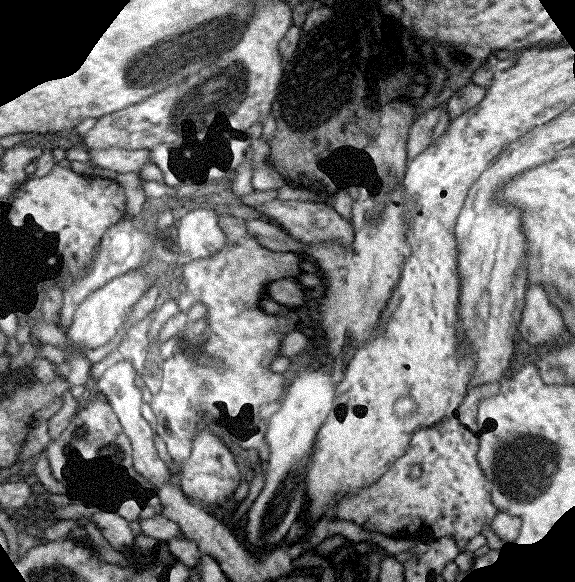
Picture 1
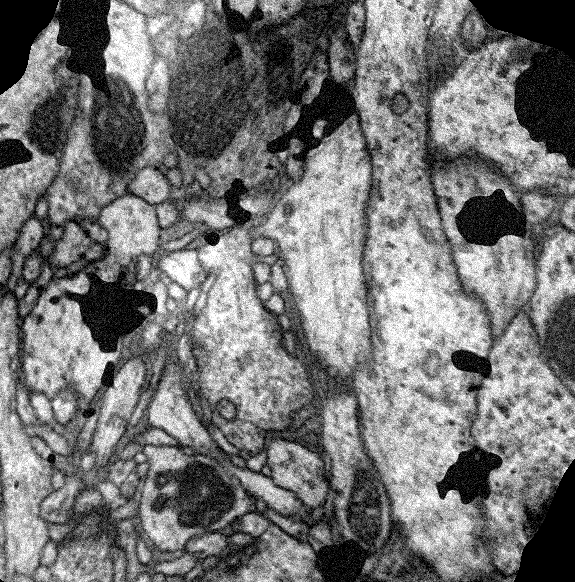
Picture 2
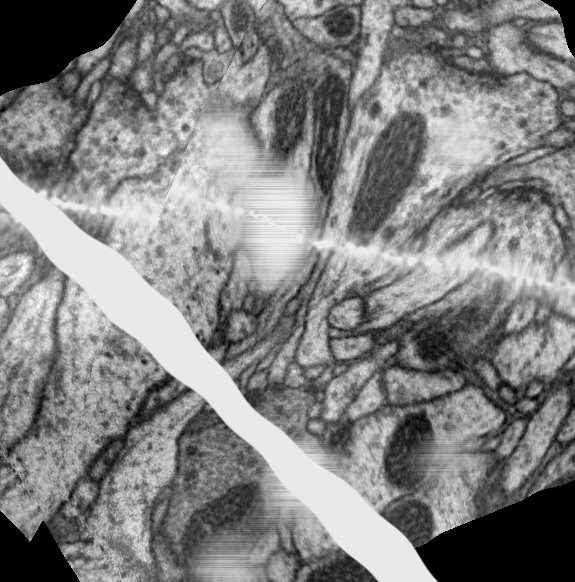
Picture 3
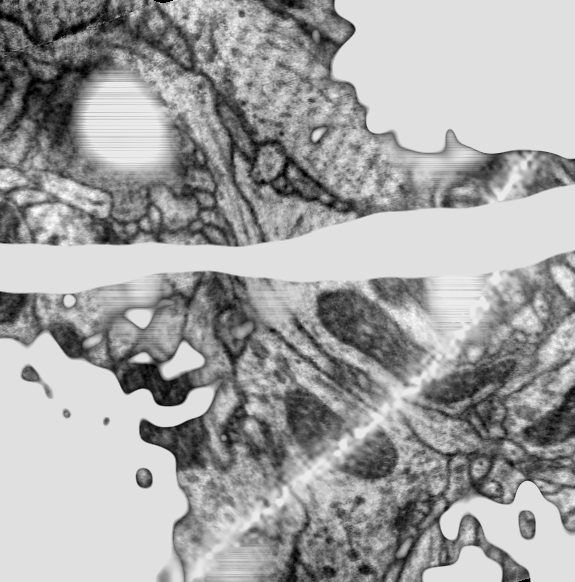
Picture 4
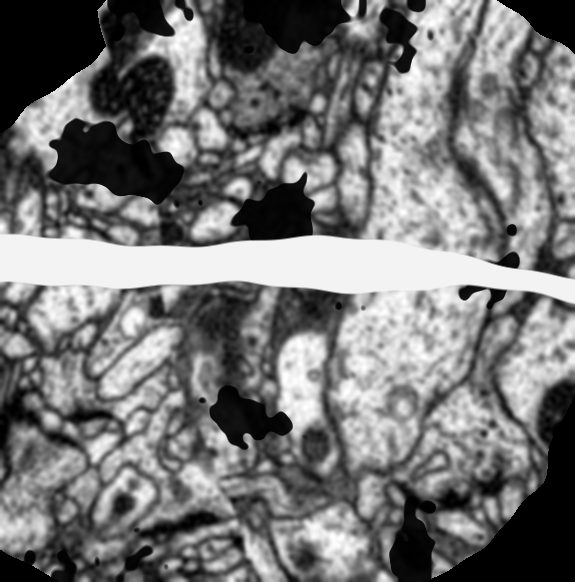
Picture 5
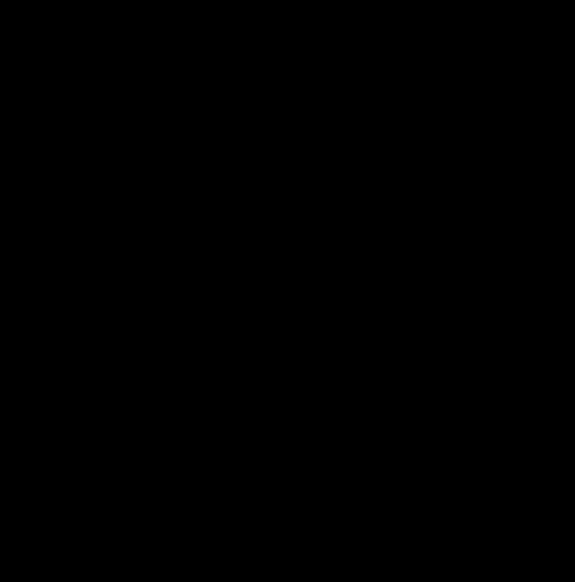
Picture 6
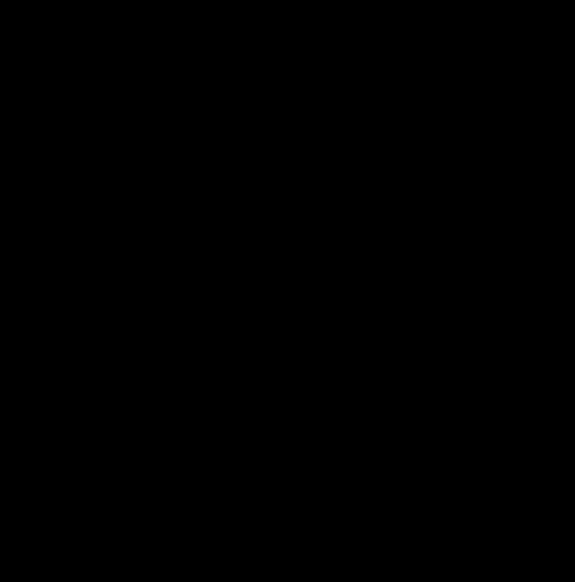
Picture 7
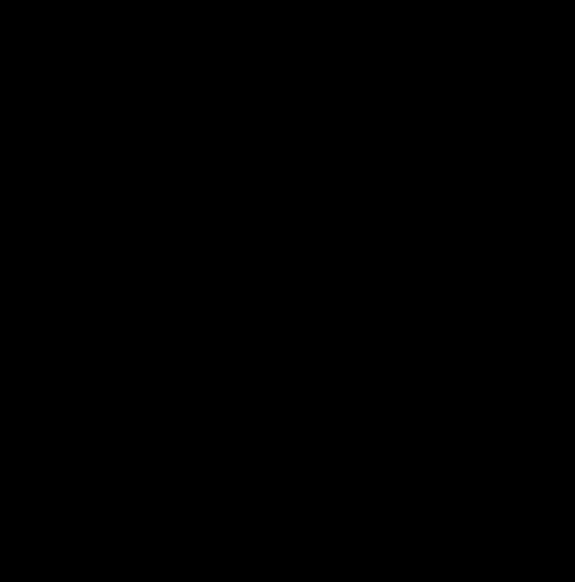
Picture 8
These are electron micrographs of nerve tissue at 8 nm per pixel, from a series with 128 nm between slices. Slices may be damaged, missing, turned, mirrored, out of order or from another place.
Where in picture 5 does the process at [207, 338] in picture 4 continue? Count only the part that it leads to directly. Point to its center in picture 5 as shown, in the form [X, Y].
[121, 378]

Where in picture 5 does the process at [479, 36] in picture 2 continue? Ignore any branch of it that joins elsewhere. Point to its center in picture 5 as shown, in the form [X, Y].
[530, 65]

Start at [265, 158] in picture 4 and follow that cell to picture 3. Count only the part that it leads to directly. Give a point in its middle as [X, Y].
[240, 325]

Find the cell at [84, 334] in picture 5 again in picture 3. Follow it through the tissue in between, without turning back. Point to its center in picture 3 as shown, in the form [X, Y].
[520, 315]

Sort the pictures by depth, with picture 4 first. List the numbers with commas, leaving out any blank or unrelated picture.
4, 3, 5, 1, 2

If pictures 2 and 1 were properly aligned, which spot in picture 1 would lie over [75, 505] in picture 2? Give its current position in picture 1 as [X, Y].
[9, 393]

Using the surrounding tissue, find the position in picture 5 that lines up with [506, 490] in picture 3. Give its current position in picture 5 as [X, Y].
[38, 146]

